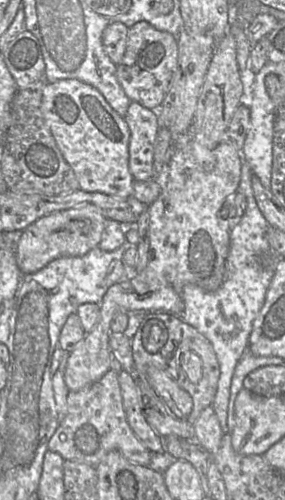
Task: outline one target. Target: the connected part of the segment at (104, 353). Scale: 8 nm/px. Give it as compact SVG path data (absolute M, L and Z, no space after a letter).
M190 128L187 133L174 141L172 140L172 153L154 178L161 186L161 193L145 209L149 216L148 264L134 278L113 284L103 296L99 303L100 312L94 328L87 332L83 340L69 353L64 380L71 391L88 387L110 370L113 360L113 351L109 343L110 326L117 313L143 310L167 312L180 317L184 309L182 293L186 285L195 285L207 292L214 292L221 286L225 277L226 259L229 254L230 232L234 226L231 226L220 215L220 210L227 200L227 196L238 190L241 170L241 152L233 145L231 140L226 140L210 150L195 141L190 134Z

